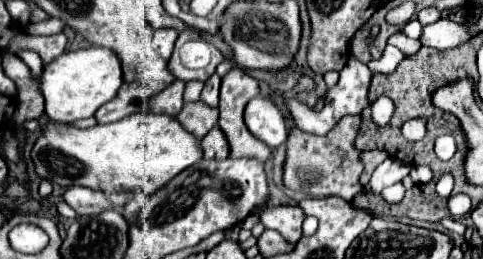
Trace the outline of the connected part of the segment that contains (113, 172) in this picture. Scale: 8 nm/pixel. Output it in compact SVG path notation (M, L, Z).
M136 112L120 122L96 124L80 130L68 124L48 124L44 134L32 148L32 160L40 178L52 184L88 186L104 194L112 192L144 192L154 194L164 188L184 168L202 160L200 140L182 128L168 114Z

